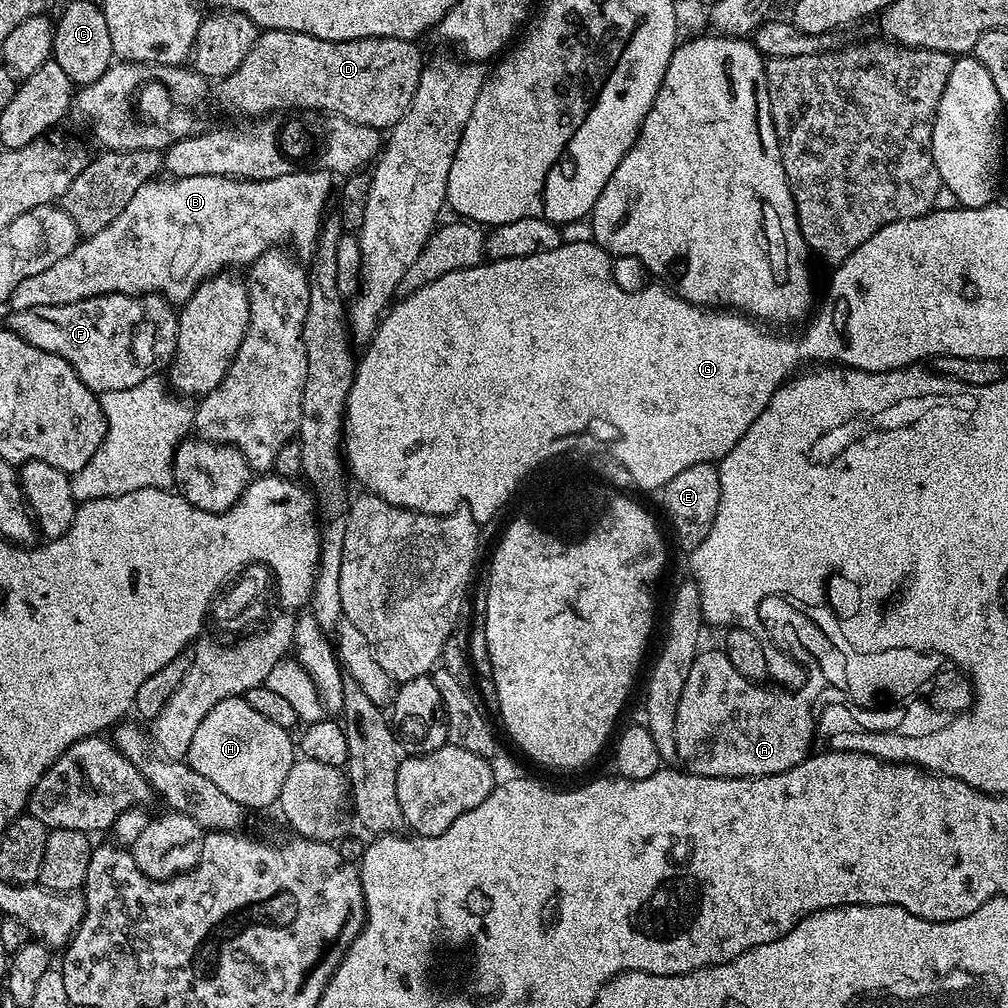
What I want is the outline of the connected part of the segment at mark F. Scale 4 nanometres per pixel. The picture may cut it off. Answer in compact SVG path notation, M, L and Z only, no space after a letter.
M154 292L134 296L108 293L69 304L15 310L11 315L7 331L70 362L78 378L97 394L138 386L142 378L163 369L176 353L177 309Z

